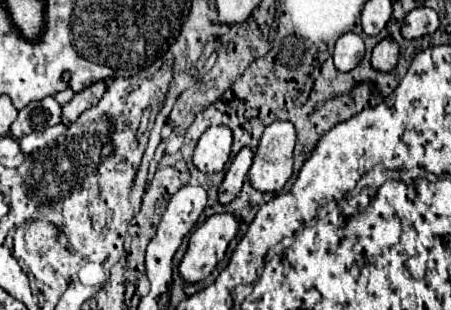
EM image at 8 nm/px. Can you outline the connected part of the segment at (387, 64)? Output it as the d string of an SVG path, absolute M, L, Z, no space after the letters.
M383 39L375 45L373 55L371 55L371 65L373 69L381 71L381 73L389 73L395 69L399 59L399 45L393 39Z

